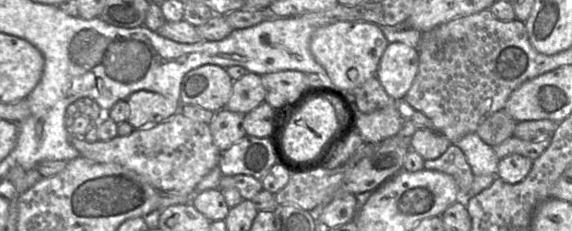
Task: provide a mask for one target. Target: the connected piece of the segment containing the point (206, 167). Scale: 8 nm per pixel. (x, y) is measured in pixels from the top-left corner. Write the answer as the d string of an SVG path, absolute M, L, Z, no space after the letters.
M181 111L169 119L127 136L109 141L87 142L70 133L70 143L80 156L97 163L117 163L143 176L159 192L194 194L198 183L216 166L222 153L214 144L209 124L194 120Z

